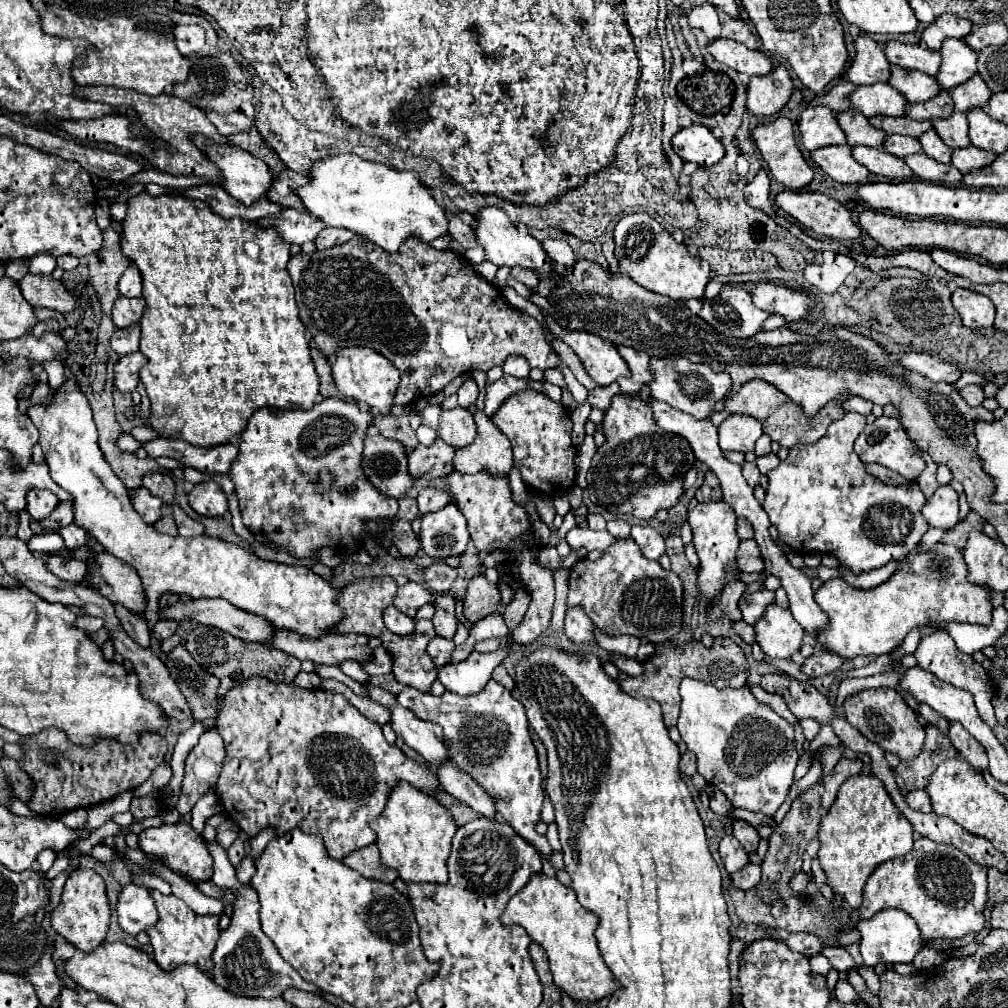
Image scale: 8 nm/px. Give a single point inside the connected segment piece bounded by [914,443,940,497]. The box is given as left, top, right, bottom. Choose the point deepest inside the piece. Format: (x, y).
(927, 481)

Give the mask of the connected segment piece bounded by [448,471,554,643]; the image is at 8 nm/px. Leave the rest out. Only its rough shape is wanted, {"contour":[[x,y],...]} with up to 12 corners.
{"contour":[[448,475],[478,549],[494,541],[532,601],[512,631],[530,643],[548,629],[552,571],[516,505],[508,477]]}

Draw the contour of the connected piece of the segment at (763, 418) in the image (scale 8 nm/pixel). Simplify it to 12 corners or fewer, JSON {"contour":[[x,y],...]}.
{"contour":[[752,379],[724,401],[762,423],[782,447],[816,443],[844,409],[842,395],[814,419],[774,385]]}

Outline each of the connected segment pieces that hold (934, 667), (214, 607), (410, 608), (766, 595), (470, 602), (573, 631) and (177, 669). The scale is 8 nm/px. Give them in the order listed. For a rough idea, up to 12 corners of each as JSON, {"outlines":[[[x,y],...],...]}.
{"outlines":[[[946,631],[924,635],[914,657],[924,671],[974,695],[990,727],[996,689]],[[196,599],[160,611],[174,621],[210,625],[242,641],[264,643],[266,619],[224,599]],[[420,583],[398,589],[394,607],[414,617],[432,601],[432,593]],[[760,589],[740,599],[742,621],[754,625],[774,591]],[[484,575],[468,583],[464,615],[476,623],[498,611],[500,589]],[[568,607],[564,627],[574,643],[594,641],[582,607]],[[178,645],[166,661],[192,715],[216,713],[218,679]]]}

